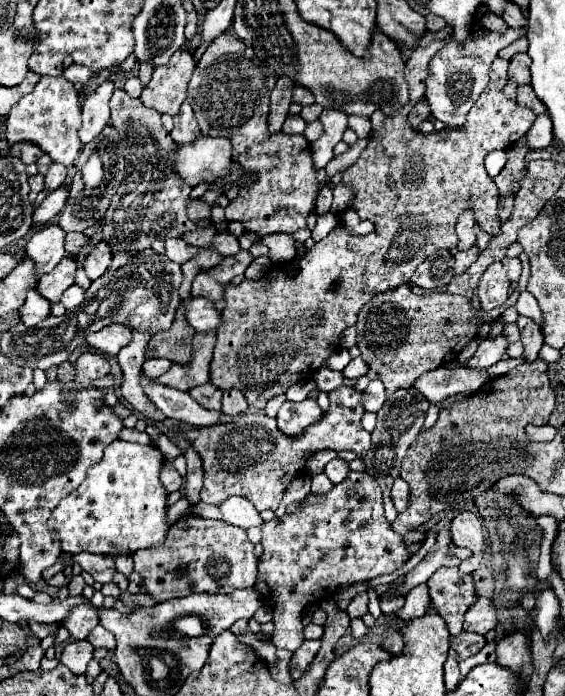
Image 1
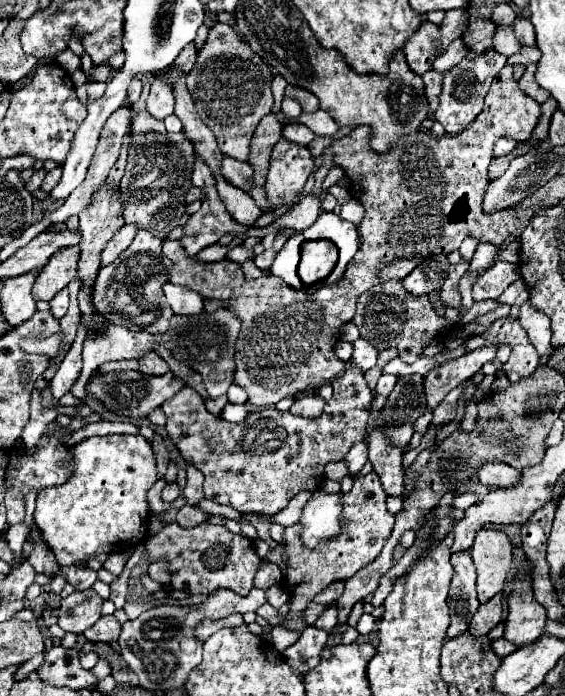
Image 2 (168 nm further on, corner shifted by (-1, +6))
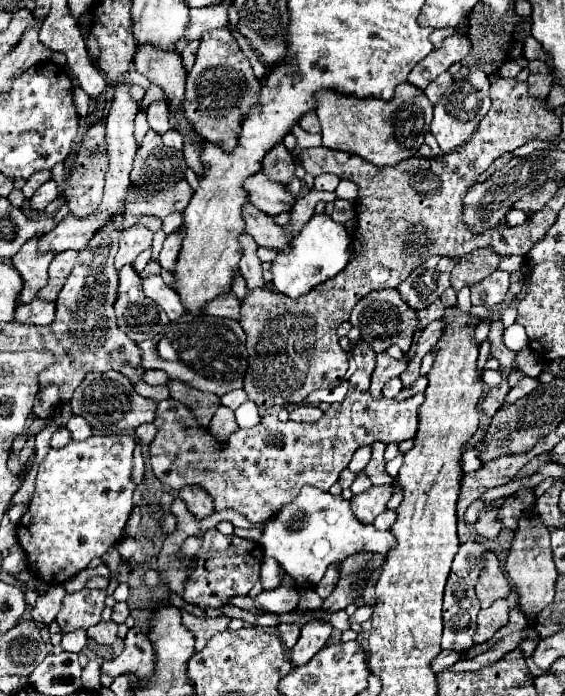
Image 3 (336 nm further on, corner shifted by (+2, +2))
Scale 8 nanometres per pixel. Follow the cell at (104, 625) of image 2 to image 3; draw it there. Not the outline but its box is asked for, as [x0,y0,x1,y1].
[88,621,118,645]

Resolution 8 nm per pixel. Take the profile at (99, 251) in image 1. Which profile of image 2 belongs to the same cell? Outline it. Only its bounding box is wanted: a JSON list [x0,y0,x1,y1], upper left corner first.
[101,225,139,265]

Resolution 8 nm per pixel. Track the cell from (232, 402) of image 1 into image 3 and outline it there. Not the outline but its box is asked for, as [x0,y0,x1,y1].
[222,389,248,409]

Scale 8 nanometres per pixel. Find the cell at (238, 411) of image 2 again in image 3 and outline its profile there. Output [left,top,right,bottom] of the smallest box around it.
[234,401,260,427]

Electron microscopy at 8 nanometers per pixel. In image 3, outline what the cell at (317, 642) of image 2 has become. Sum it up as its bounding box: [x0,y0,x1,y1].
[290,619,332,665]

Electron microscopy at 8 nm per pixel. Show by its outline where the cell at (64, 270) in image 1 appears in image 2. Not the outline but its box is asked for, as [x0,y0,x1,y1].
[33,247,79,301]

